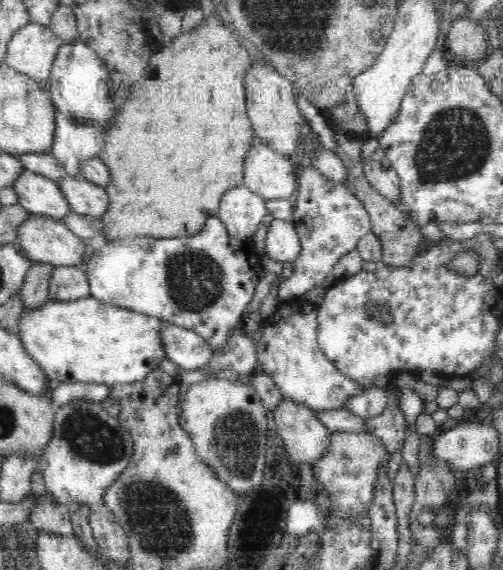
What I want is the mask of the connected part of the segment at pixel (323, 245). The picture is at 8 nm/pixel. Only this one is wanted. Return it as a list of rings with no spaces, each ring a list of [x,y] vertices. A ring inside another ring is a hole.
[[[306,167],[297,177],[297,203],[291,219],[300,237],[301,252],[293,261],[294,269],[280,287],[283,300],[304,296],[310,290],[322,286],[338,260],[357,249],[362,237],[371,231],[368,211],[343,184],[332,182],[314,167]]]

